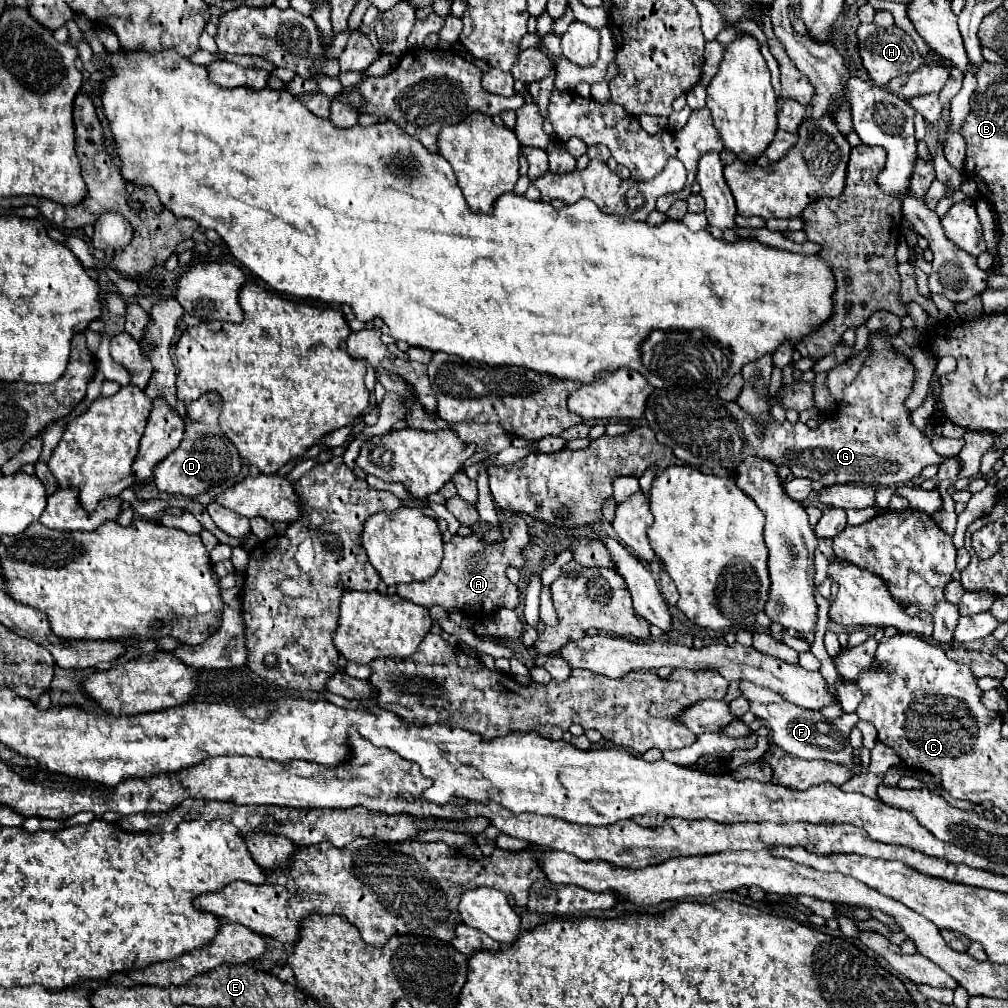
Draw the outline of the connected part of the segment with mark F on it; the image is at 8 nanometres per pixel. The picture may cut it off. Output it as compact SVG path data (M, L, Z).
M740 682L740 692L744 698L748 698L750 710L756 714L756 718L770 722L768 728L772 732L772 742L778 744L788 754L804 758L804 760L822 758L822 760L838 762L838 764L844 764L852 774L862 772L860 766L852 766L852 746L848 740L850 730L858 722L856 714L842 714L836 720L828 720L820 712L804 710L792 702L786 702L784 698L780 698L780 694L776 694L772 690L764 690L762 686L756 686L752 682Z

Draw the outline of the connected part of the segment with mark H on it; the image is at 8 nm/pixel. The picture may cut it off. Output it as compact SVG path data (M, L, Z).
M860 24L856 30L856 36L858 36L858 52L862 58L862 64L876 86L886 86L892 78L900 74L910 74L922 66L922 56L914 40L898 26L882 28L876 24Z

